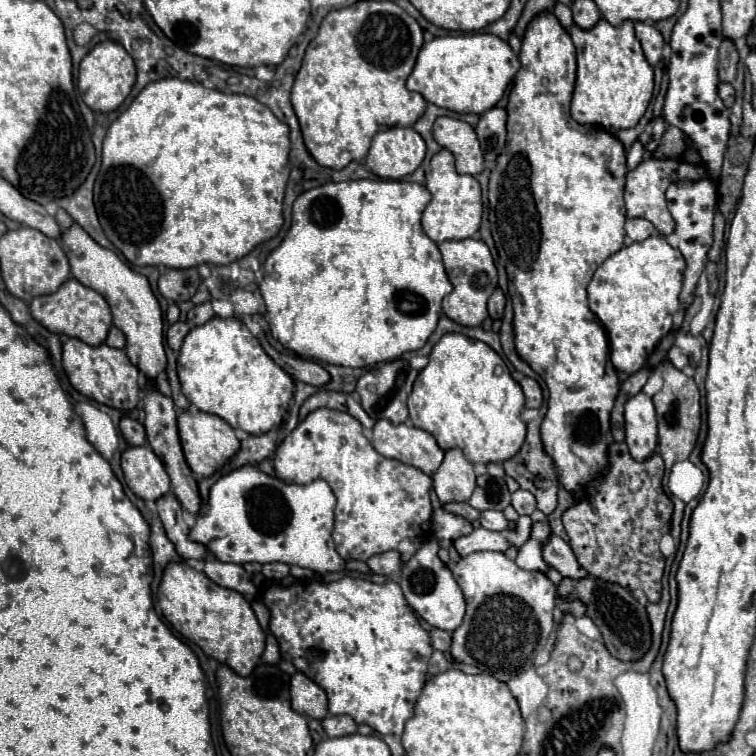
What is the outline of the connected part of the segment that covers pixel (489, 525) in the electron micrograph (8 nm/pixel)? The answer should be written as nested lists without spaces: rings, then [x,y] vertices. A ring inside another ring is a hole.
[[[486,510],[486,512],[482,512],[480,524],[482,524],[486,530],[496,530],[496,532],[508,528],[508,520],[506,520],[504,514],[498,512],[498,510]]]

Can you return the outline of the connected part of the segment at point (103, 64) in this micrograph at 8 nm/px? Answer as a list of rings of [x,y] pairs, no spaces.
[[[112,40],[96,44],[80,62],[78,70],[78,90],[82,94],[82,100],[94,110],[94,112],[112,112],[116,110],[126,96],[130,94],[132,86],[136,82],[136,66],[130,54]]]

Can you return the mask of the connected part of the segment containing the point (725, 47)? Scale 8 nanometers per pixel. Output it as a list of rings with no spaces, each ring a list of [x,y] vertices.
[[[724,38],[718,52],[720,82],[732,82],[736,78],[736,66],[738,66],[738,50],[730,38]]]

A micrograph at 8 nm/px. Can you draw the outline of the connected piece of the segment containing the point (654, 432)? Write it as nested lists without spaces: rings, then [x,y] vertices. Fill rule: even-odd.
[[[640,392],[626,402],[626,444],[636,462],[644,462],[658,446],[658,420],[652,400]]]

